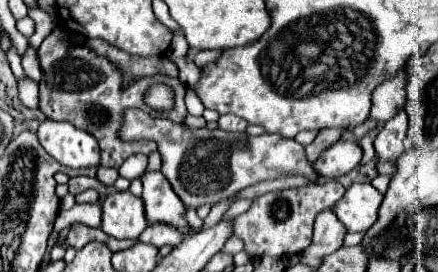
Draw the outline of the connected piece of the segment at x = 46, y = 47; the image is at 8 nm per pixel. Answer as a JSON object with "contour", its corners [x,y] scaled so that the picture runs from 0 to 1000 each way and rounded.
{"contour":[[[126,114],[94,158],[89,173],[89,217],[94,217],[94,254],[98,254],[98,298],[89,313],[89,401],[126,445],[158,445],[171,467],[185,467],[203,482],[231,540],[231,607],[240,614],[263,614],[272,621],[276,599],[313,563],[340,570],[358,555],[358,533],[349,526],[290,526],[267,511],[267,482],[276,460],[281,408],[290,393],[317,393],[336,401],[326,379],[326,335],[345,305],[381,305],[400,335],[400,401],[390,415],[363,415],[363,430],[377,430],[400,452],[422,452],[427,401],[422,401],[422,342],[427,320],[409,298],[409,283],[386,283],[386,276],[345,276],[345,283],[317,283],[304,290],[299,305],[285,313],[281,261],[272,239],[249,224],[244,210],[221,202],[217,188],[199,180],[194,165],[167,173],[144,151],[126,151]]]}

